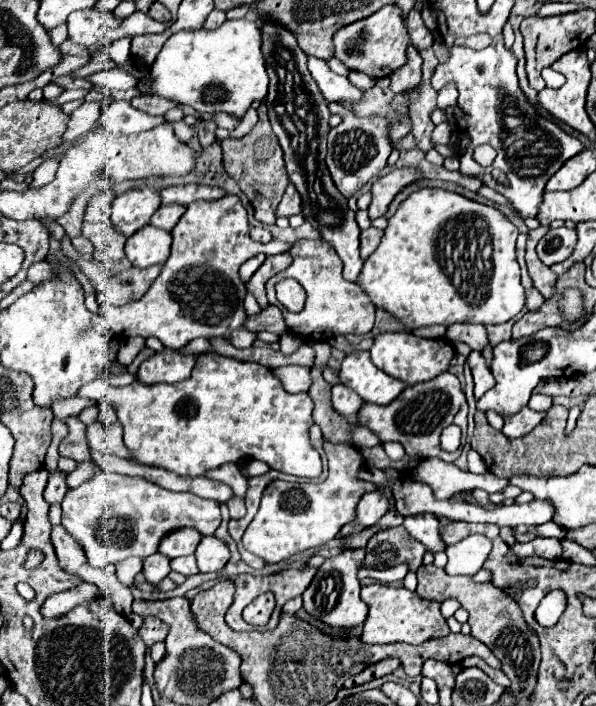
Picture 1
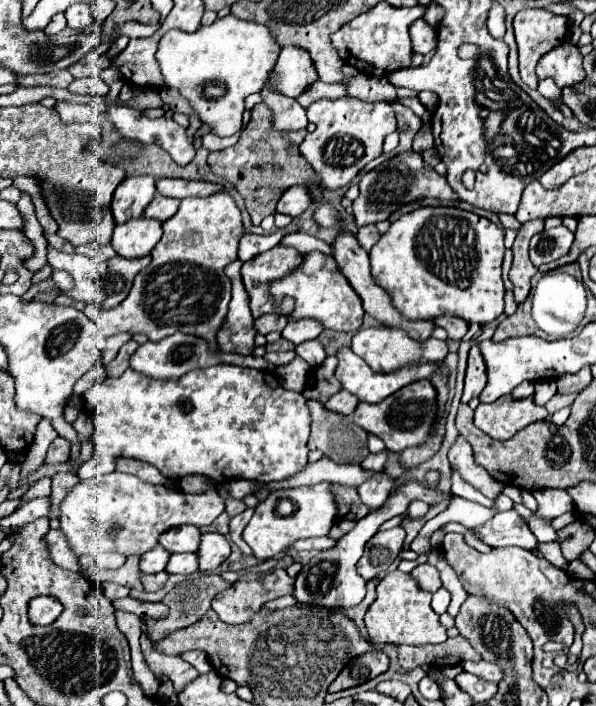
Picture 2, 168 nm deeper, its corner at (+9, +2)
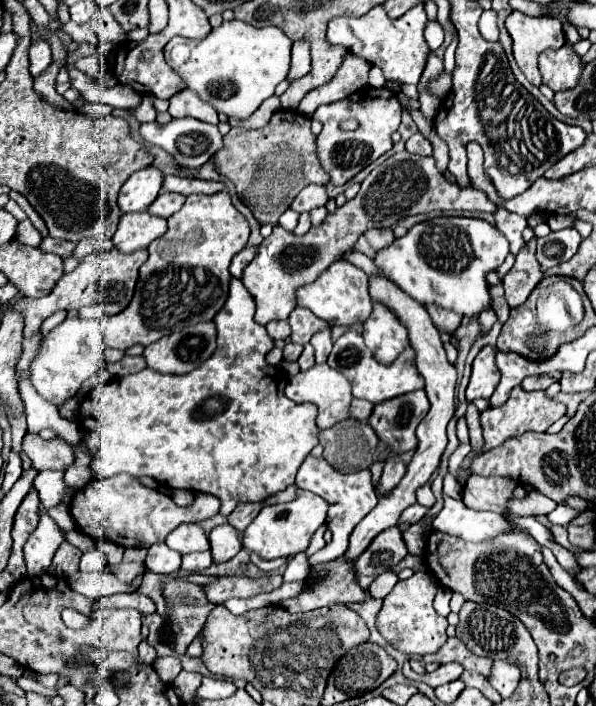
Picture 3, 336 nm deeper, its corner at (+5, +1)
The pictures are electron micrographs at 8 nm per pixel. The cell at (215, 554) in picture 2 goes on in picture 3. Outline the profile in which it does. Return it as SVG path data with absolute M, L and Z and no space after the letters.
M219 525L209 533L209 541L211 541L211 553L213 553L213 561L215 563L225 563L229 559L233 559L243 543L241 543L241 533L227 525Z

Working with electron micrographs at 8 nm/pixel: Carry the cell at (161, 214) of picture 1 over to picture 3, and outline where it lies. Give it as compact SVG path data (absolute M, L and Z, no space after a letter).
M161 193L151 205L149 205L149 213L151 215L159 215L159 217L171 217L173 213L177 213L185 203L185 195L181 193Z

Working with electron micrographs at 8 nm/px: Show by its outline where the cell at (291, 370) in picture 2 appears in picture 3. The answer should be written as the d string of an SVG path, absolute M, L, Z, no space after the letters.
M307 343L305 345L305 349L303 349L303 353L301 353L301 357L299 357L299 367L301 367L301 371L307 371L307 369L311 369L313 365L315 365L315 359L313 359L313 347Z

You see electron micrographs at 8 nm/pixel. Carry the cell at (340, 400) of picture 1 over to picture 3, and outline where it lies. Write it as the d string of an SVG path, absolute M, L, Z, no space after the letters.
M353 399L353 403L351 403L351 417L357 419L357 421L367 421L371 411L373 411L373 407L375 405L365 401L365 399Z

